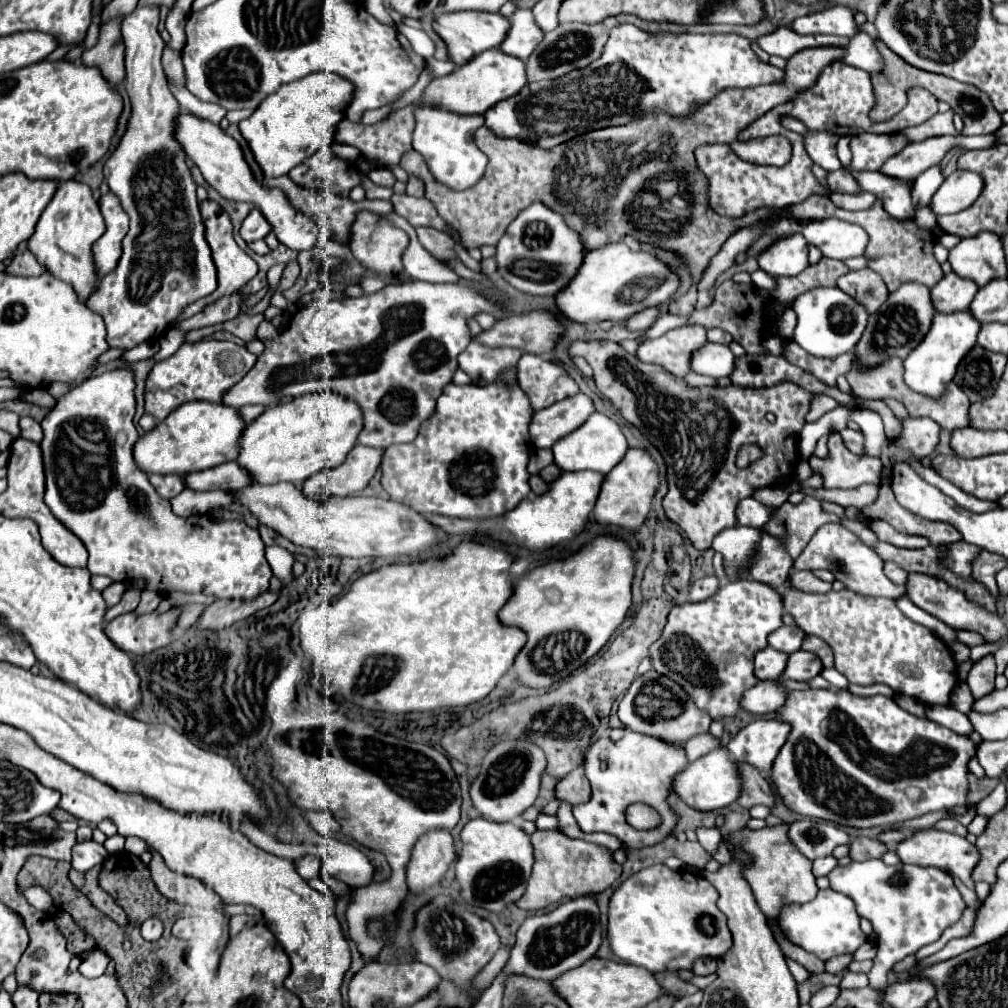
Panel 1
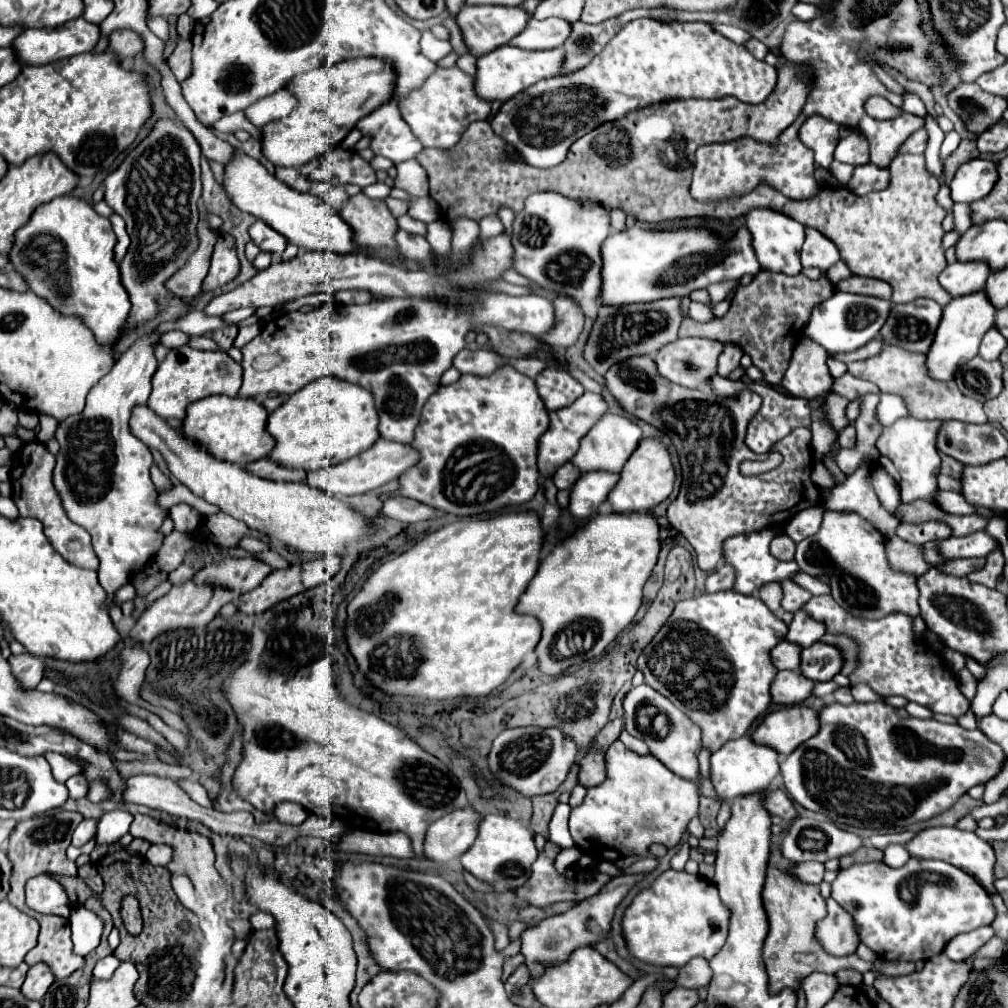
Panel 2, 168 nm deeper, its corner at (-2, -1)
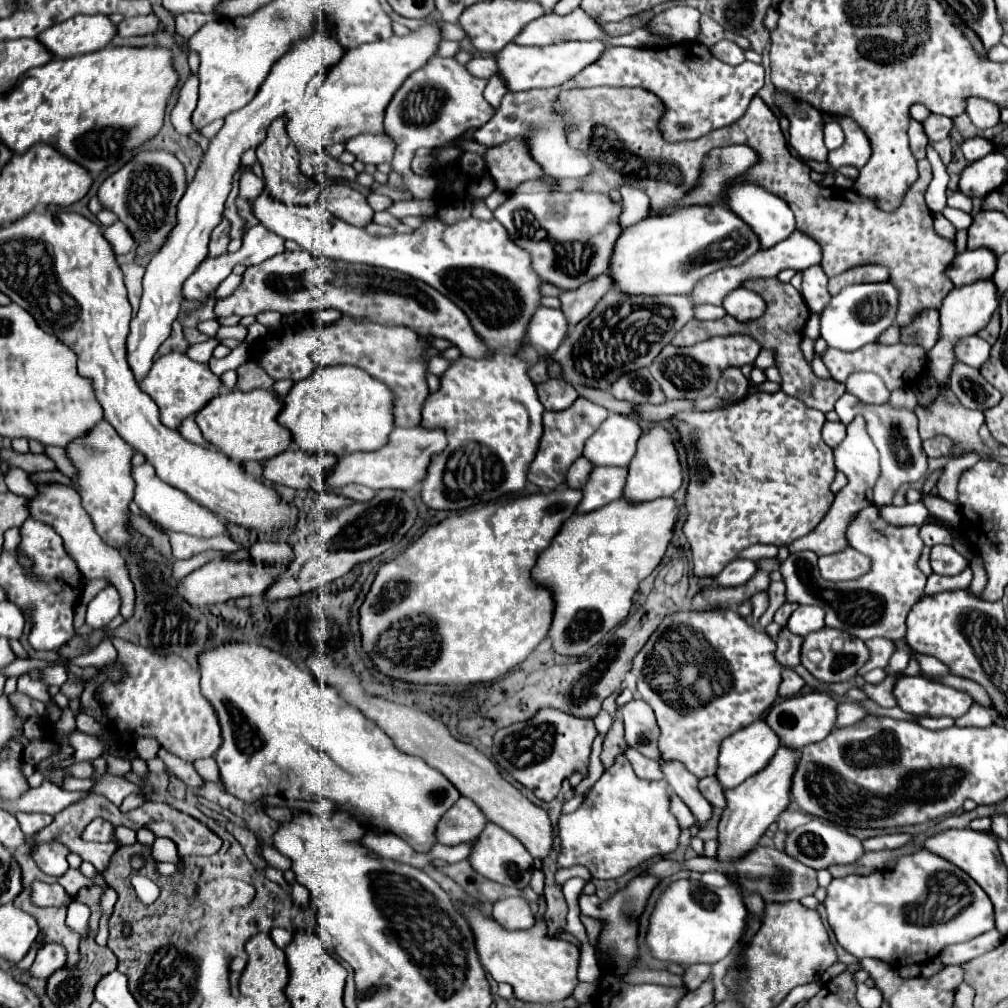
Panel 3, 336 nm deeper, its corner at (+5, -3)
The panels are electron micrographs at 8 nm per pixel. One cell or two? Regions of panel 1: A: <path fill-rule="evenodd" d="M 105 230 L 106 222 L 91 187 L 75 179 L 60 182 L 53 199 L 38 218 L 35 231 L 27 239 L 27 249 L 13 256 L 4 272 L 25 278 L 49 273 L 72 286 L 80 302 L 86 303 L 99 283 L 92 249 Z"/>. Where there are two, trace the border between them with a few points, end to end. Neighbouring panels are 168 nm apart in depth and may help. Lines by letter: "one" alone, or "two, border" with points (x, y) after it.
A: two, border (27, 249), (36, 260), (46, 272)

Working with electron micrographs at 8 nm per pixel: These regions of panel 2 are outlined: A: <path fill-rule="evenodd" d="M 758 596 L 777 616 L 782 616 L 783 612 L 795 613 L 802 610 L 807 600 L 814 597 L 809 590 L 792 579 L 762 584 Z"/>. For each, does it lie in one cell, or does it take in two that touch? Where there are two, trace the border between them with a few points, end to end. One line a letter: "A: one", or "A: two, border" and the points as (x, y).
A: two, border (780, 582), (782, 589), (780, 607), (784, 611)

